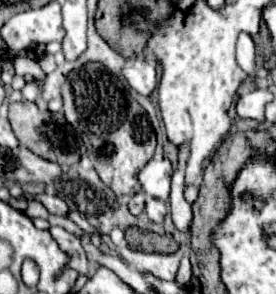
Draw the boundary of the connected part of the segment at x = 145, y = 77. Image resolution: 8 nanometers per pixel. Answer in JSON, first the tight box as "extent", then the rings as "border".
{"extent":[122,56,158,96],"border":[[[134,56],[124,64],[122,70],[124,78],[128,80],[128,84],[142,96],[150,96],[152,90],[156,88],[158,80],[156,80],[156,68],[154,62],[148,62],[142,56]]]}

